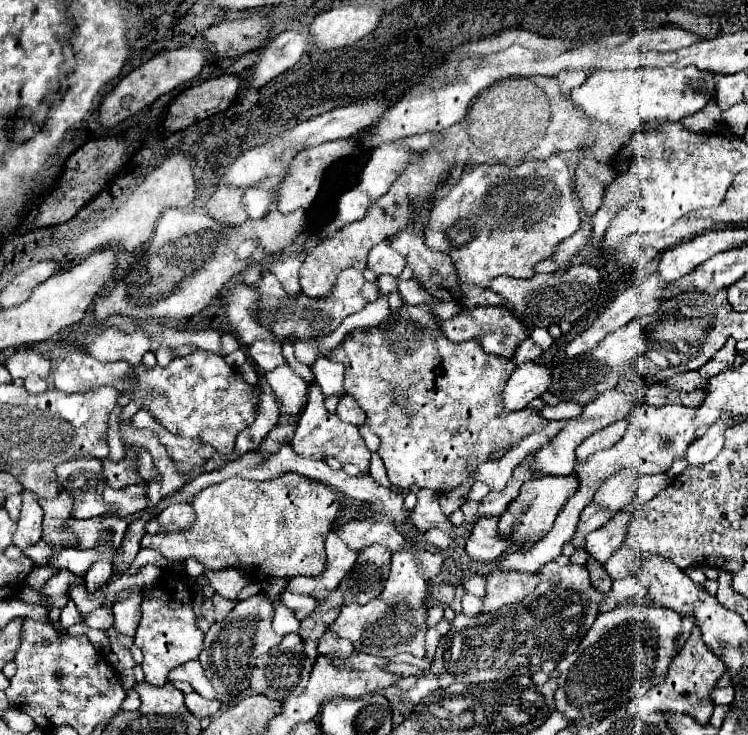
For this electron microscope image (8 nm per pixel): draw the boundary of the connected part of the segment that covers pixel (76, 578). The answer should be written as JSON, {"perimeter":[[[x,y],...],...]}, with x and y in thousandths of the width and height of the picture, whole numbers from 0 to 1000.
{"perimeter":[[[80,774],[53,804],[64,812],[64,829],[86,826],[94,818],[94,799],[104,793],[112,796],[112,785],[94,780],[91,774]]]}

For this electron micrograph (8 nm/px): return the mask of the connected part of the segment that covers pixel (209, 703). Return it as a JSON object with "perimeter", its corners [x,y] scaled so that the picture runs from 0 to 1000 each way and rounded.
{"perimeter":[[[257,940],[249,946],[249,962],[259,976],[270,978],[270,976],[286,976],[297,965],[297,956],[291,951],[273,951],[262,940]]]}

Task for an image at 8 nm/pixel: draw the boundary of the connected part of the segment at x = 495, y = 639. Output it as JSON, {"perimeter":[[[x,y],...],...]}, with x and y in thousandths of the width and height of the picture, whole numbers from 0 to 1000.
{"perimeter":[[[733,766],[722,774],[719,782],[722,782],[719,799],[690,823],[668,826],[660,834],[642,834],[639,839],[623,839],[618,834],[610,837],[599,864],[588,869],[580,902],[575,905],[575,910],[570,910],[570,916],[583,918],[586,929],[591,935],[599,935],[607,927],[647,929],[647,927],[676,924],[684,918],[714,918],[722,910],[727,910],[727,916],[741,913],[749,897],[754,897],[757,891],[773,883],[775,872],[781,869],[781,864],[786,861],[786,856],[791,853],[799,837],[799,820],[810,810],[789,796],[786,777],[783,771],[775,769],[746,771],[743,766]]]}

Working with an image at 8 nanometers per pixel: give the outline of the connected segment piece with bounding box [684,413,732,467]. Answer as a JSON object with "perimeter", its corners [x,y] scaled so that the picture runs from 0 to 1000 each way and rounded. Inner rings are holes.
{"perimeter":[[[968,562],[968,573],[960,573],[957,578],[952,578],[944,592],[939,592],[930,603],[925,603],[917,616],[914,616],[914,624],[917,624],[917,633],[920,635],[936,635],[936,633],[944,633],[949,630],[965,611],[965,603],[968,603],[968,586],[976,581],[979,576],[973,576],[973,562]]]}

